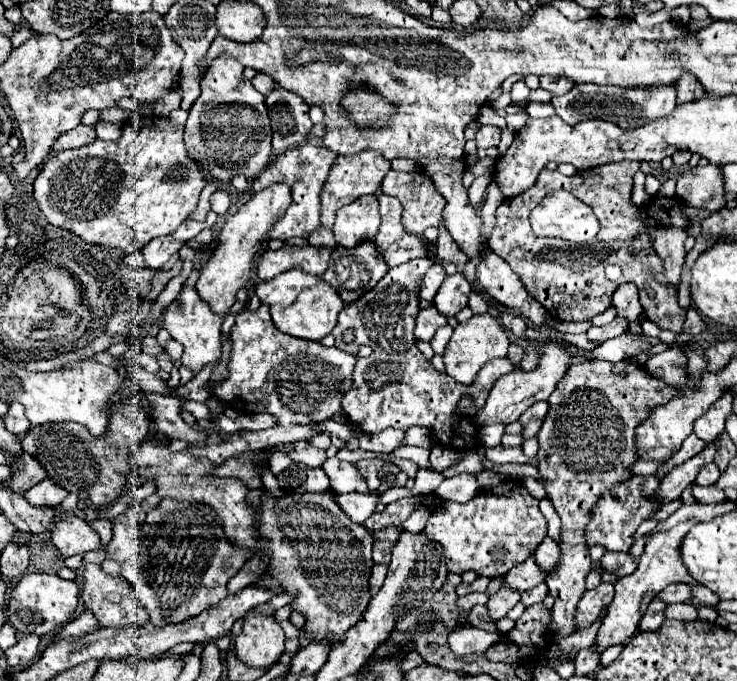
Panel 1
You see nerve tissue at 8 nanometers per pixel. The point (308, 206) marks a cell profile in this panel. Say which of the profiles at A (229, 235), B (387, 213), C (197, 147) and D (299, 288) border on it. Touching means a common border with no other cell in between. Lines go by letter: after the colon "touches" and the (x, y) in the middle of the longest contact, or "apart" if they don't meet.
A: touches (265, 188)
B: apart
C: touches (263, 170)
D: apart

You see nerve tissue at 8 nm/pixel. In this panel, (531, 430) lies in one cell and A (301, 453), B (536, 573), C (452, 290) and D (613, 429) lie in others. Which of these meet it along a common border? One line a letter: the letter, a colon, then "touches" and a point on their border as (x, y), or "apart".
A: apart
B: apart
C: apart
D: touches (544, 417)

